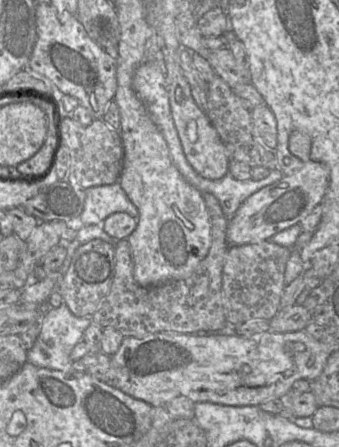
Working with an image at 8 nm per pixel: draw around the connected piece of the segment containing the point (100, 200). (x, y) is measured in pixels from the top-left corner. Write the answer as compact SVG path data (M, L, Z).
M118 182L90 187L85 193L84 208L78 218L79 225L100 225L109 215L116 212L124 212L138 218L137 207Z

